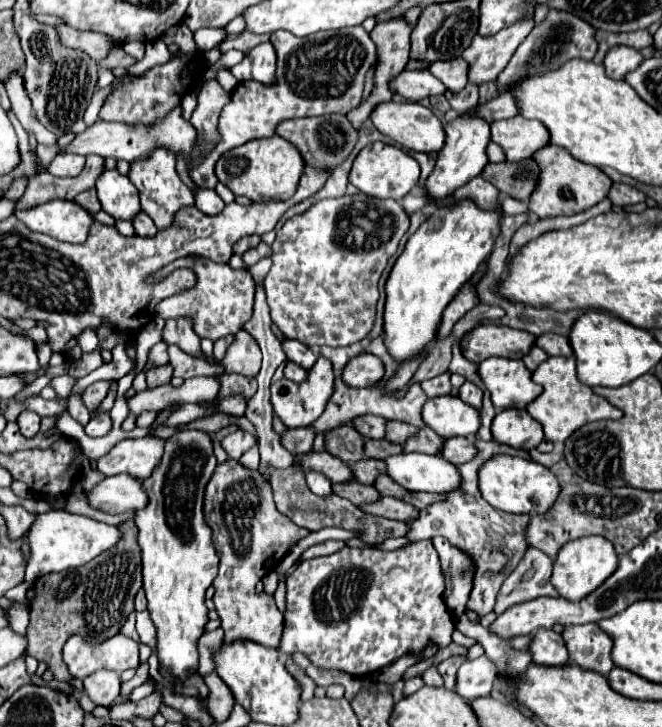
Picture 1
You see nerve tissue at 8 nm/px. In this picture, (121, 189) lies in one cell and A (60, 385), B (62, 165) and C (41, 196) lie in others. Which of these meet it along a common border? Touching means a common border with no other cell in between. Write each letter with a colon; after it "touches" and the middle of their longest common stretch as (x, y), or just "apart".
A: apart
B: apart
C: touches (97, 177)

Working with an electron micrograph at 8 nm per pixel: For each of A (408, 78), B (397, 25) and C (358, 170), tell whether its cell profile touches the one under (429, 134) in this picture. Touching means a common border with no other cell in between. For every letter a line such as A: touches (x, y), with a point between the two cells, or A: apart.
A: touches (410, 100)
B: touches (380, 103)
C: touches (397, 145)

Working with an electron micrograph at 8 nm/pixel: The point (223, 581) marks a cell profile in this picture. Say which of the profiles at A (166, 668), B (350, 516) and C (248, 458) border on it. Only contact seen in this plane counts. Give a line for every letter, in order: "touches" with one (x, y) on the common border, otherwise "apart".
A: touches (210, 527)
B: touches (284, 513)
C: touches (247, 467)

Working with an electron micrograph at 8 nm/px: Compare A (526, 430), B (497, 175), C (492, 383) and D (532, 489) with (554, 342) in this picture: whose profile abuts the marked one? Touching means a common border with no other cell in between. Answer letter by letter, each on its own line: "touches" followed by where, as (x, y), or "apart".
A: apart
B: apart
C: apart
D: apart

